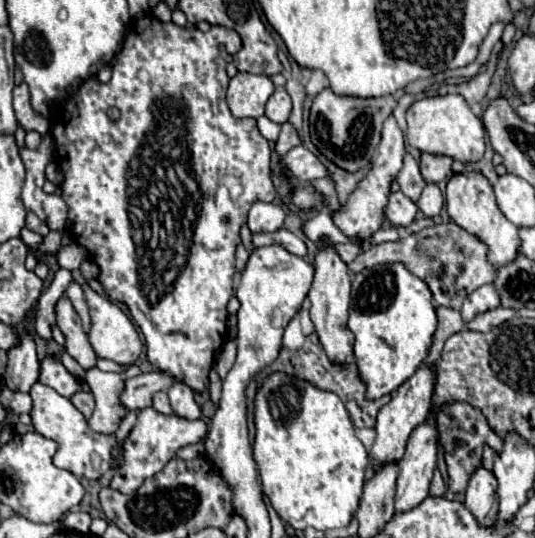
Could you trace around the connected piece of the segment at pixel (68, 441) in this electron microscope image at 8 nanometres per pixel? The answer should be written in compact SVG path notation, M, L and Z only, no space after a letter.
M39 381L31 387L29 395L33 399L31 423L35 431L47 439L57 441L59 445L55 455L55 465L71 471L77 477L99 479L111 467L111 449L115 447L115 435L103 435L91 431L81 411L69 399L61 397L57 391L51 391L51 387L41 385Z

